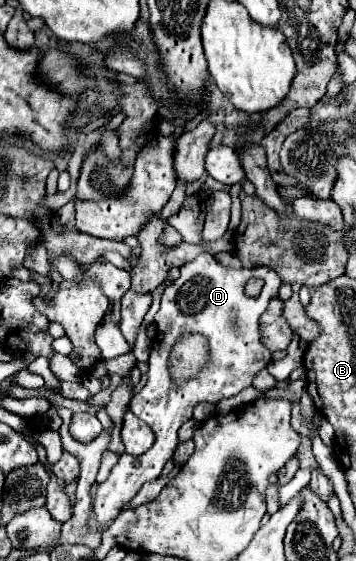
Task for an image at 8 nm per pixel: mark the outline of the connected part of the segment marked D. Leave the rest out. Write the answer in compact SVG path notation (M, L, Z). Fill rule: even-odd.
M199 254L193 262L183 264L181 276L165 288L161 298L161 308L155 314L157 336L151 344L149 372L147 372L149 378L143 390L135 394L129 406L129 410L137 418L141 418L151 426L155 434L155 444L151 446L151 450L147 450L141 456L123 454L119 462L113 466L109 478L103 484L99 484L93 508L101 530L105 530L111 524L111 520L119 514L121 506L129 502L147 480L159 478L165 462L171 460L173 450L179 442L177 430L181 428L181 424L191 420L193 408L199 402L217 404L223 398L239 394L243 388L251 386L253 376L271 362L271 352L265 348L259 330L259 316L265 312L267 292L261 292L259 298L247 298L243 294L243 286L247 284L249 278L253 278L253 274L263 274L261 278L265 280L267 288L267 270L271 268L257 266L247 270L235 270L219 264L217 258L211 254ZM189 332L199 332L207 336L211 362L203 368L201 374L189 379L183 386L173 386L167 370L167 358L175 340Z

